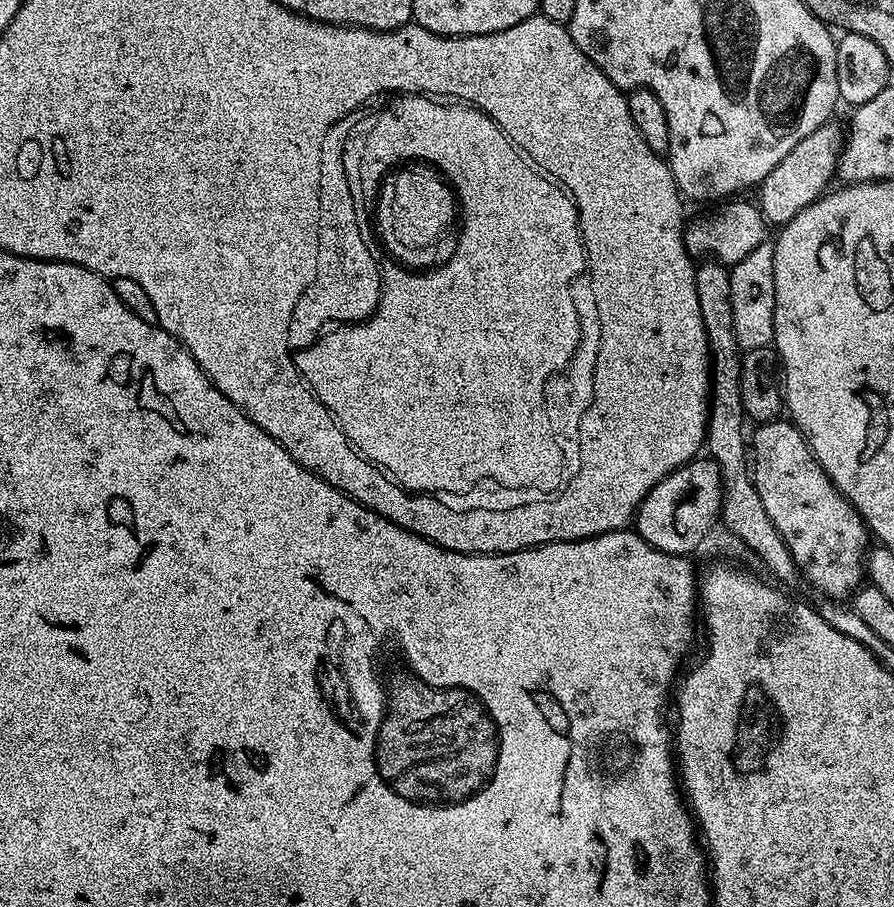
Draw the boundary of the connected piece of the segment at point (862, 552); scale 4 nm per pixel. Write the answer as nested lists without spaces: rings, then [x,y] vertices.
[[[777,418],[755,430],[750,436],[752,481],[762,506],[766,506],[766,514],[770,514],[770,522],[774,522],[774,530],[782,534],[782,542],[786,542],[803,583],[829,600],[840,602],[851,597],[866,576],[870,533],[863,518],[830,482],[791,419]]]

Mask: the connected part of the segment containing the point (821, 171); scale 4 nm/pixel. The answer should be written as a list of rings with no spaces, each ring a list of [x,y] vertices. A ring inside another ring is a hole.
[[[836,122],[818,126],[814,134],[806,134],[770,174],[758,185],[758,205],[769,225],[783,226],[794,219],[806,206],[829,191],[831,180],[836,176],[836,164],[840,161],[840,149],[844,147],[846,136]]]

